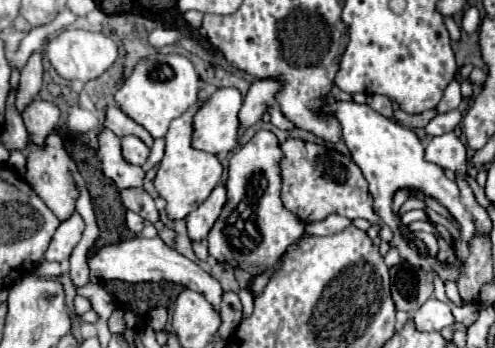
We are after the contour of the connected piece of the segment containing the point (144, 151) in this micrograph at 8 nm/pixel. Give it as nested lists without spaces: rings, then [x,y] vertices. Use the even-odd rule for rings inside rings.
[[[127,135],[121,139],[121,149],[123,149],[123,157],[127,163],[131,165],[143,165],[149,157],[149,147],[133,135]]]

